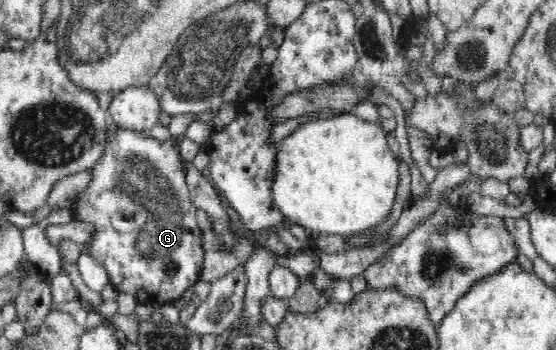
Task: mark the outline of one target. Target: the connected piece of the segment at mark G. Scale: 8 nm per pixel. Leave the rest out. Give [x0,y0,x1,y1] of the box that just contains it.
[73,128,206,307]

